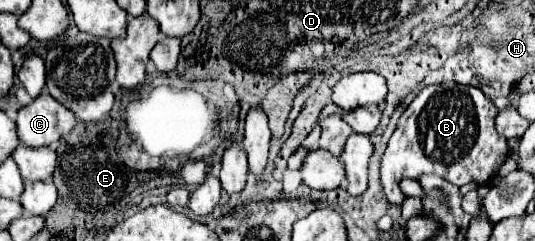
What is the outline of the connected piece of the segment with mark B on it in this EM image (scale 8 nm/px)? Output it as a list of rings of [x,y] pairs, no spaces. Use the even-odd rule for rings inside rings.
[[[441,83],[441,85],[431,85],[425,87],[413,103],[405,109],[405,113],[399,117],[397,129],[389,139],[389,145],[383,153],[381,159],[381,181],[385,195],[389,203],[393,205],[403,205],[405,193],[401,191],[401,181],[407,179],[419,179],[421,175],[439,175],[453,185],[461,187],[465,183],[487,183],[495,175],[495,165],[501,165],[505,157],[509,155],[509,143],[507,139],[497,131],[495,127],[495,117],[499,109],[493,105],[493,101],[477,87],[473,85],[461,85],[461,83]]]

